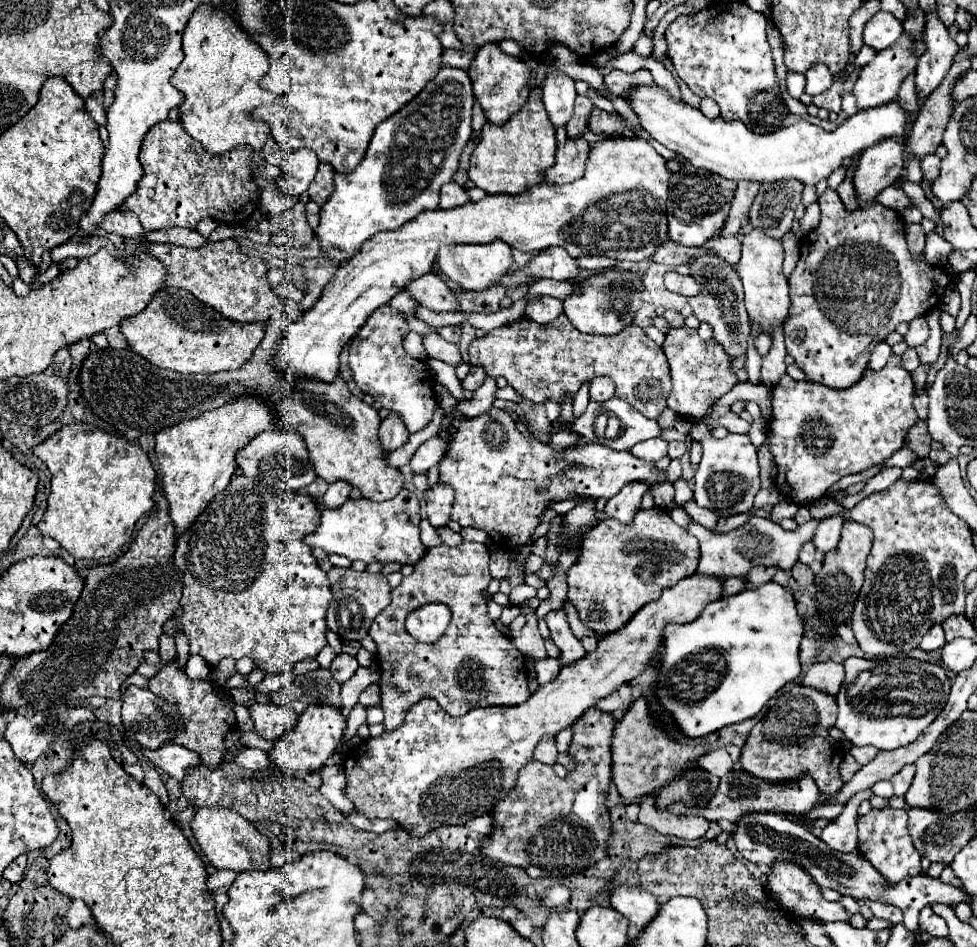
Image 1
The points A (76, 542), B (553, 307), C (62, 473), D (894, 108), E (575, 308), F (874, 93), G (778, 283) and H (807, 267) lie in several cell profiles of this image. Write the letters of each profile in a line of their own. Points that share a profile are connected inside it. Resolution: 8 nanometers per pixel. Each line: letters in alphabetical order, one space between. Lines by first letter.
A C
B
D
E
F
G
H

